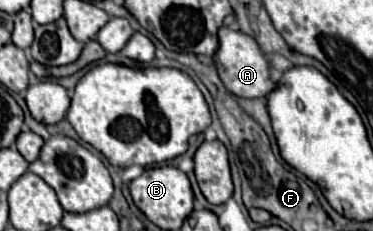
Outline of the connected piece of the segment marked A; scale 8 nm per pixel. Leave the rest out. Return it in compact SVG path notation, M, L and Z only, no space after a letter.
M229 27L219 29L219 49L215 55L215 63L217 63L221 81L237 97L261 99L261 97L267 97L279 85L271 79L271 73L269 73L271 65L269 65L267 57L263 55L263 51L259 49L257 41L253 41L253 37L241 33L241 31L233 31Z

